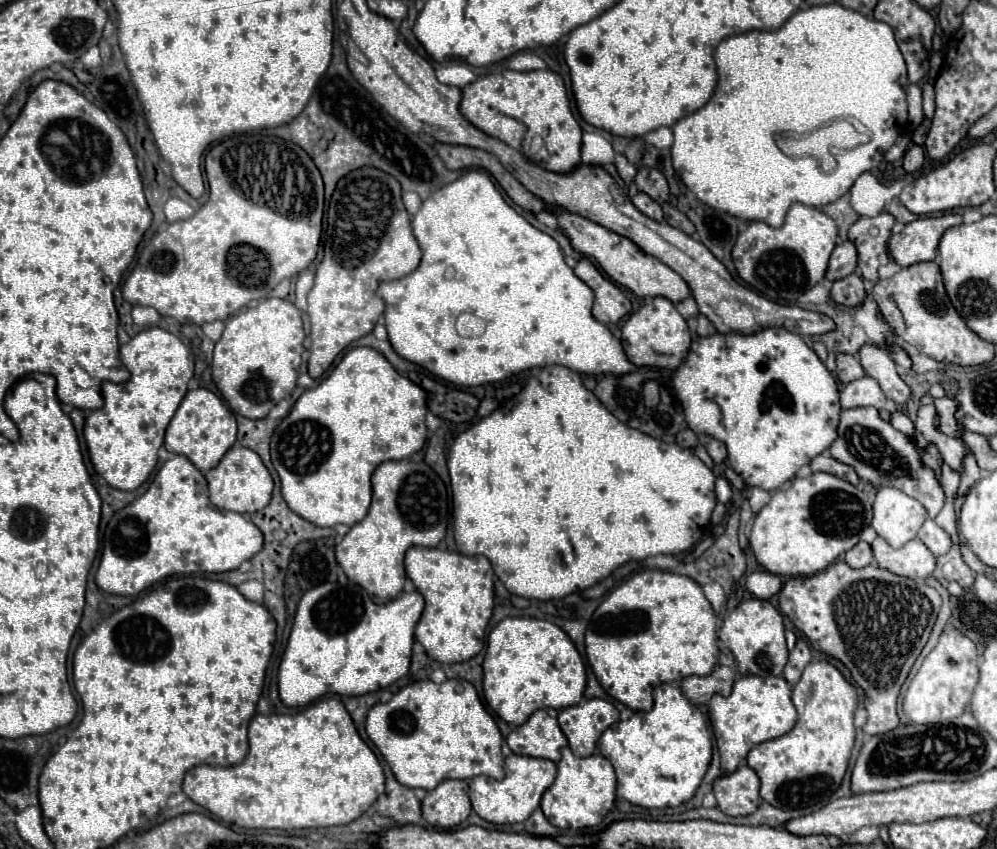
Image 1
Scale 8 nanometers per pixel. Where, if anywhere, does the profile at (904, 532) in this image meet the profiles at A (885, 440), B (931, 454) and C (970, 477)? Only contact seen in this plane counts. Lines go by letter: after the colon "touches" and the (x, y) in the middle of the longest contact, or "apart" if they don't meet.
A: touches (906, 495)
B: apart
C: apart

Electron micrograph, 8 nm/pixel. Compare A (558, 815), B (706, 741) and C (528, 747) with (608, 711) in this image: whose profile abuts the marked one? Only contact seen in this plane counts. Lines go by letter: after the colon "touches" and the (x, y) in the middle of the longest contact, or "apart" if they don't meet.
A: touches (579, 755)
B: touches (603, 733)
C: touches (561, 729)

